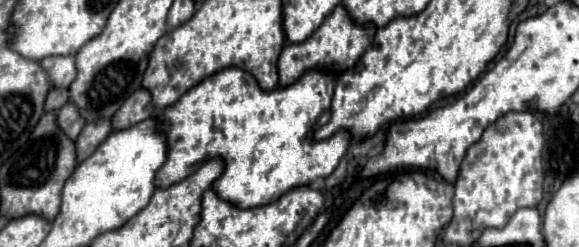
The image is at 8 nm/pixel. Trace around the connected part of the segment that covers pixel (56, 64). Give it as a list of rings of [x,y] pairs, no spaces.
[[[48,56],[40,62],[50,74],[54,86],[68,88],[76,78],[76,58],[74,56]]]

